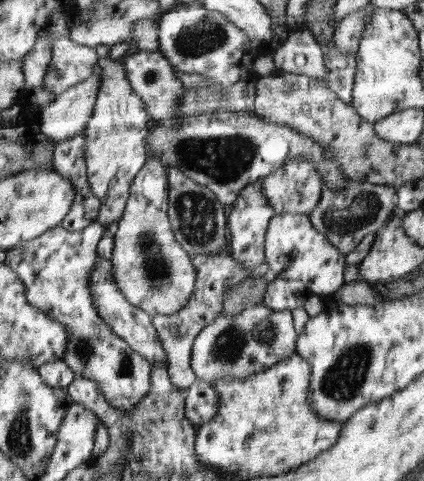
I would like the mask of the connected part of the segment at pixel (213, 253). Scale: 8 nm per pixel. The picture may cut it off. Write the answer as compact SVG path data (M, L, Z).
M177 166L169 167L169 215L174 236L182 243L183 249L193 258L197 270L197 284L191 300L185 307L170 315L155 315L153 323L162 346L166 350L167 372L171 383L185 391L186 418L195 426L206 424L213 419L219 409L219 394L213 386L204 380L197 379L191 366L195 338L205 326L210 325L223 309L223 299L229 286L238 285L249 278L270 276L270 265L267 261L248 272L233 255L228 244L227 211L211 190L191 181Z

